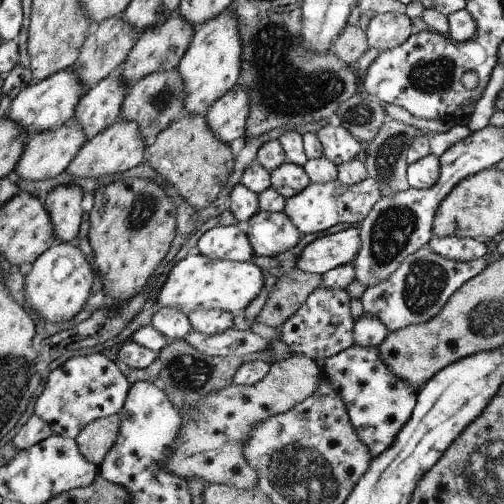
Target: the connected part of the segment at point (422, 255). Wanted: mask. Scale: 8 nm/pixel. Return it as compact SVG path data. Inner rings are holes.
M423 245L405 256L397 270L389 274L385 280L369 286L359 298L363 314L377 318L388 331L399 330L411 324L421 324L433 318L443 308L451 294L471 277L477 276L487 266L485 258L459 262L443 258L431 252L427 245Z

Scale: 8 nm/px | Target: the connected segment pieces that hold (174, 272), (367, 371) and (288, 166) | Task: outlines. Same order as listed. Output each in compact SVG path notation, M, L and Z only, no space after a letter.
M191 251L171 268L171 272L167 276L167 282L163 284L159 294L157 294L157 307L155 310L159 310L159 307L173 308L173 310L179 310L181 314L188 315L195 309L219 309L230 312L232 315L237 315L259 294L259 290L263 285L266 285L266 282L261 270L249 261L239 262L227 259L205 258L202 254Z
M351 345L349 348L333 356L315 360L320 371L320 380L327 380L337 396L341 398L353 426L357 438L365 444L371 460L387 450L397 436L397 432L405 426L415 406L416 392L397 381L397 376L381 362L379 350L375 346Z
M283 162L281 166L277 166L268 173L270 187L285 199L295 196L310 183L303 167L291 162Z

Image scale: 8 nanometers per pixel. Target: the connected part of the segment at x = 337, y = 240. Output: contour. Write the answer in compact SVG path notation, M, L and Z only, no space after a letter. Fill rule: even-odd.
M347 228L339 232L319 236L309 242L295 260L295 269L301 272L322 275L341 264L352 262L361 239L358 228Z

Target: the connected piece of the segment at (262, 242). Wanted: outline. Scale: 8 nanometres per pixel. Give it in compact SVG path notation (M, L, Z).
M258 211L253 214L243 225L251 250L256 256L277 256L295 246L299 242L300 232L291 224L287 215L283 212L266 213Z

